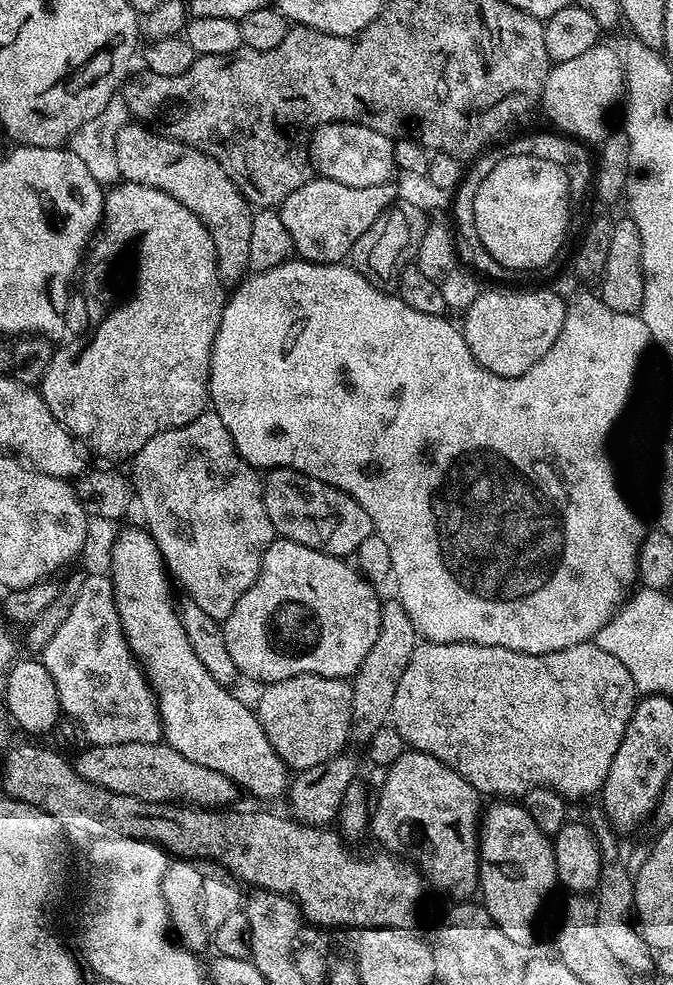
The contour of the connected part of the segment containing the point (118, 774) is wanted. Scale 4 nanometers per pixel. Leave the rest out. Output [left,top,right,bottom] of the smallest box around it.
[74,742,238,810]

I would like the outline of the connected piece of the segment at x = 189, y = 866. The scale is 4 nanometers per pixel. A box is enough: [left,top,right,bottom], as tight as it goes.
[162,858,242,954]

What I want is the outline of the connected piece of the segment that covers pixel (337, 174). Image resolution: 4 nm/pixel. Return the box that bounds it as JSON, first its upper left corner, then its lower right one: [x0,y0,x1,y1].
[310,122,397,186]

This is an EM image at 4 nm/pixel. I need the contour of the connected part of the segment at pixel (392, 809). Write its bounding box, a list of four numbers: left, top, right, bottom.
[370,750,482,898]

